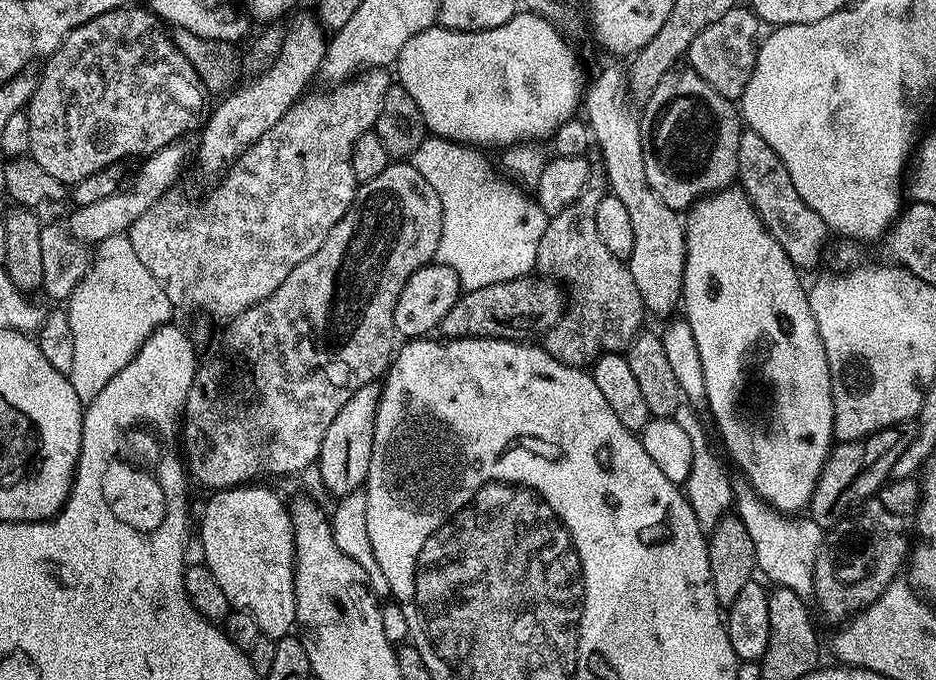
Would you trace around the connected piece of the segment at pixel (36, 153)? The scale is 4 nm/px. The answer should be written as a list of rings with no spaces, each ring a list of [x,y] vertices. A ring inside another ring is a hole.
[[[144,6],[119,8],[110,10],[106,14],[98,14],[98,18],[90,18],[90,22],[70,30],[70,34],[64,39],[62,46],[58,46],[56,53],[43,61],[42,67],[44,67],[44,73],[42,71],[39,73],[36,89],[26,109],[29,118],[29,153],[32,159],[38,162],[38,166],[42,166],[42,170],[54,174],[54,178],[58,178],[58,182],[62,182],[66,186],[82,182],[82,178],[87,178],[90,174],[94,174],[106,166],[127,161],[127,156],[147,158],[168,144],[177,143],[184,138],[180,136],[186,135],[191,128],[199,129],[206,116],[204,83],[198,78],[194,66],[190,66],[190,62],[186,62],[186,54],[179,52],[176,45],[173,44],[172,37],[166,31],[160,17],[148,11]]]

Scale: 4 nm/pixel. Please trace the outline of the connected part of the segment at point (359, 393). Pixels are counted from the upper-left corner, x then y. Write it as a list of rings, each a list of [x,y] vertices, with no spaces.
[[[373,382],[354,390],[354,394],[350,394],[342,410],[334,414],[334,422],[330,422],[326,438],[322,438],[318,469],[320,468],[320,480],[332,498],[348,496],[351,492],[359,491],[364,481],[368,479],[380,389],[381,385]]]

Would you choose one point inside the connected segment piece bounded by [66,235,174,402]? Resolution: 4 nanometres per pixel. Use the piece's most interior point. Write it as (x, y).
(118, 304)

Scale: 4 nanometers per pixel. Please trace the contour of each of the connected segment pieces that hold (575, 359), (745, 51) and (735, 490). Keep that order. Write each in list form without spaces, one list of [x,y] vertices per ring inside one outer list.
[[[589,183],[574,203],[549,219],[536,255],[536,268],[563,285],[568,299],[559,322],[543,333],[542,347],[555,360],[573,366],[591,365],[605,352],[623,353],[645,327],[646,309],[627,263],[610,254],[598,238],[596,210],[606,194],[600,184]]]
[[[737,6],[726,10],[726,14],[722,14],[722,18],[710,22],[700,31],[698,38],[694,38],[694,42],[690,42],[686,53],[687,63],[692,71],[697,72],[718,94],[722,94],[727,100],[739,101],[740,95],[746,90],[746,86],[750,82],[750,74],[756,65],[756,53],[758,51],[756,31],[759,28],[762,28],[761,21],[757,20],[756,15],[752,13],[751,7]]]
[[[737,473],[730,478],[734,512],[746,526],[746,532],[754,544],[756,566],[777,587],[794,591],[806,598],[814,590],[813,571],[825,537],[825,531],[810,516],[783,516],[770,507],[753,490],[753,486],[744,475]]]

